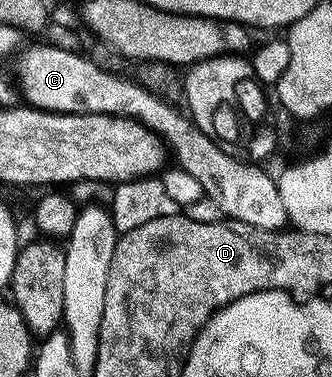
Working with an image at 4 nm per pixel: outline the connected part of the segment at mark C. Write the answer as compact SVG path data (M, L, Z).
M50 44L28 48L22 51L19 88L24 101L32 109L52 114L106 114L140 122L160 137L172 157L173 154L177 157L176 165L180 169L191 172L191 176L199 180L205 197L220 208L226 219L267 232L281 232L290 225L283 196L279 196L277 178L260 165L244 161L224 146L218 146L198 128L192 117L181 115L178 107L157 98L128 77L120 78L117 74L100 70L80 52L61 50Z

